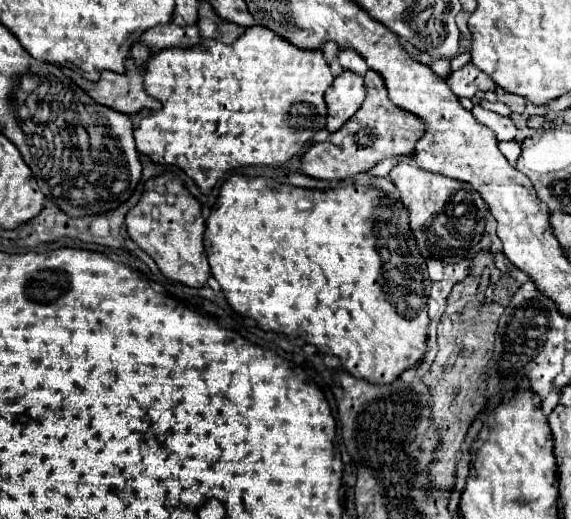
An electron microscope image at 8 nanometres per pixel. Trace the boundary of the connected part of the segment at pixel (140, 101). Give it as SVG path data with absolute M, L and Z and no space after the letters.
M133 66L127 68L127 72L123 74L105 70L99 82L83 80L83 90L97 104L103 104L123 114L137 114L143 108L149 108L149 110L161 108L161 102L145 92L143 76Z

